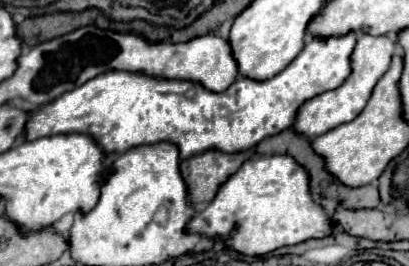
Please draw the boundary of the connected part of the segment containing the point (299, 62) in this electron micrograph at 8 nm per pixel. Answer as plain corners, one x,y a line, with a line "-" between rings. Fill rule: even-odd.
353,32
339,38
309,36
299,56
277,76
265,82
237,78
221,94
209,92
195,82
159,80
147,74
111,70
31,110
33,120
29,120
29,128
25,128
25,140
85,132
93,136
109,156
123,154
133,146
167,140
177,144
181,160
211,148
219,152
245,152
263,138
289,128
305,100
345,82
351,74
349,58
355,48
355,38

